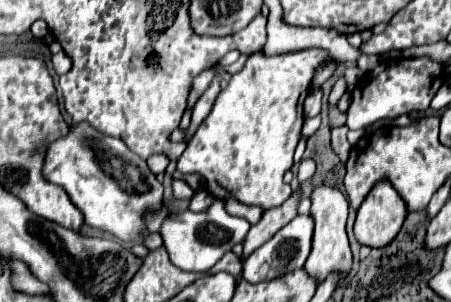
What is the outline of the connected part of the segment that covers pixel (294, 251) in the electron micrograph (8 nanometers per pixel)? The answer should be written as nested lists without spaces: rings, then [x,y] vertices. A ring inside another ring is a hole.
[[[310,215],[294,217],[286,227],[282,227],[270,241],[266,241],[258,251],[254,251],[246,259],[246,273],[244,279],[250,283],[260,283],[264,279],[274,279],[278,275],[284,275],[288,271],[304,267],[304,261],[310,253],[310,243],[312,243],[312,231],[314,231],[314,221]]]

